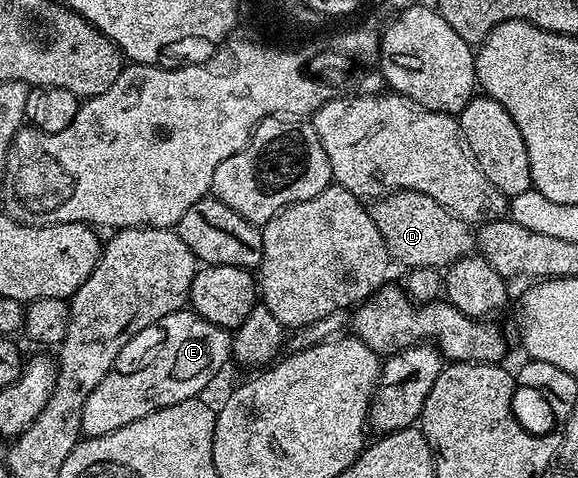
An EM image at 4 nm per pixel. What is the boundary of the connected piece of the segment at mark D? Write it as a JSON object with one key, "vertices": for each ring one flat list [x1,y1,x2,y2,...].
{"vertices":[[398,189,387,195,389,197,370,205,370,212,374,227,382,231,382,239,393,262,401,261,408,269,443,270,477,248,473,226,430,199,430,195,409,189]]}

